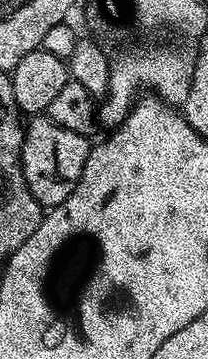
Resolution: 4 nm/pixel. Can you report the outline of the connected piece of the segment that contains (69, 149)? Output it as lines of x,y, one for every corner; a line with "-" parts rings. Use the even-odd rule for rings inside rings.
46,114
32,115
26,121
21,150
23,173
33,198
37,198
44,209
56,208
61,202
65,202
65,198
69,198
69,194
73,194
92,147
92,141
88,137
53,122

